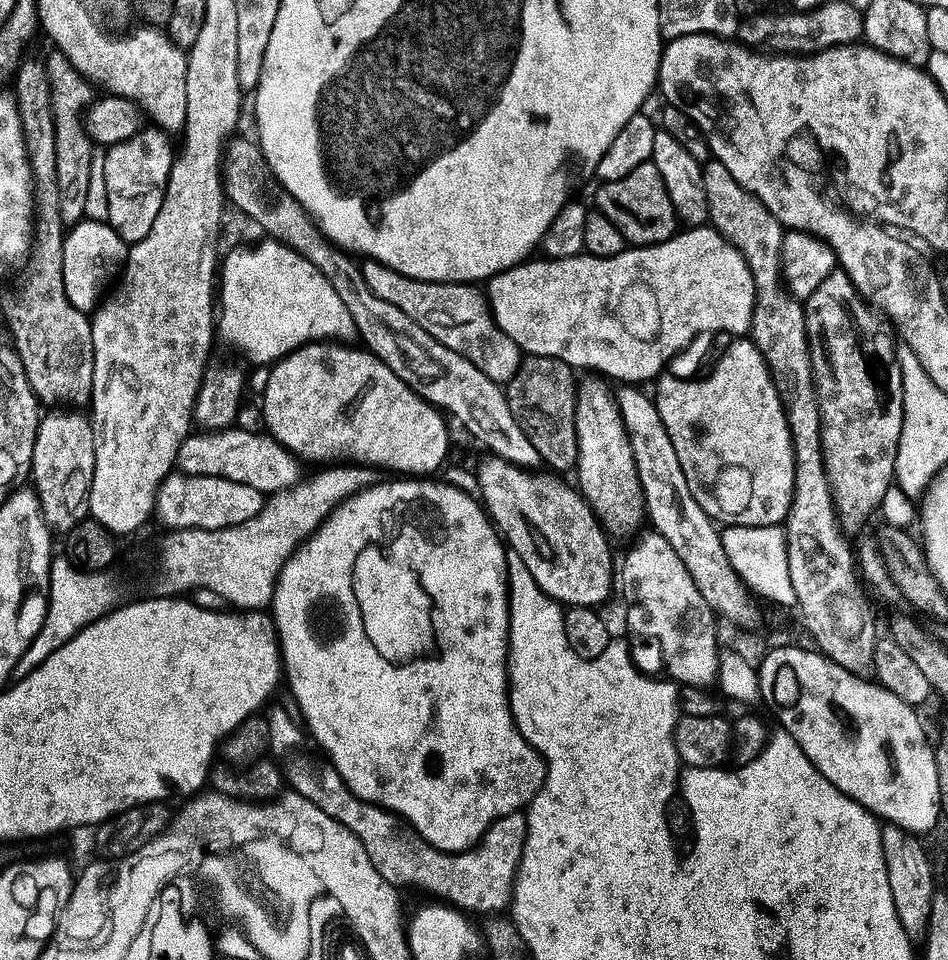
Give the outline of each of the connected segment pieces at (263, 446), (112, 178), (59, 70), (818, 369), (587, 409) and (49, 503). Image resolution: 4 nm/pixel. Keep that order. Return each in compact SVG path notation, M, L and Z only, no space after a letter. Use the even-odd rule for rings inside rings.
M231 428L215 432L202 432L200 436L196 436L197 434L189 435L180 448L177 460L179 471L189 476L218 477L234 483L244 484L244 486L255 488L255 490L262 492L266 496L273 496L278 492L291 491L301 483L304 476L301 468L303 465L297 457L285 450L270 434L264 432L256 434L238 429Z
M148 126L128 141L108 148L106 194L110 194L110 214L107 222L129 246L142 242L154 230L154 222L162 210L174 163L174 148L172 152L167 139L171 140L161 129Z
M53 51L52 57L47 57L46 63L50 74L50 86L52 87L52 109L56 119L56 141L58 142L58 194L62 204L62 218L65 225L75 226L86 217L86 198L90 194L90 174L94 174L94 150L97 145L93 143L85 128L85 113L97 99L98 92L92 81L86 79L76 69L63 52Z
M842 270L831 272L818 286L816 293L804 304L806 314L806 334L808 335L808 349L812 355L812 369L816 379L816 393L820 403L822 414L822 446L824 447L824 461L826 462L826 474L830 486L834 482L846 478L846 472L850 472L846 466L860 466L862 462L874 462L868 460L866 444L874 446L874 432L882 430L888 420L888 412L892 408L894 392L892 392L892 363L896 361L897 345L892 345L890 337L884 333L884 328L879 324L877 313L866 307L866 301L854 286L854 282ZM878 358L884 360L882 368L884 374L878 372Z
M581 379L576 393L576 429L580 455L578 488L604 525L605 532L621 532L624 536L635 537L641 531L639 528L645 527L646 509L644 491L634 462L634 450L630 446L628 431L619 403L614 399L614 392L607 388L609 385L603 379L590 379L594 380Z
M52 410L41 419L38 438L34 448L34 462L32 463L31 479L36 480L34 491L40 500L44 521L56 534L67 534L89 519L92 507L90 494L94 486L94 470L96 469L96 430L91 419L83 416L80 410Z

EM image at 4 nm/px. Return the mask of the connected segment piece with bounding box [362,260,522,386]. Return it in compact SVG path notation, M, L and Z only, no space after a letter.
M368 260L362 271L364 281L370 290L374 290L374 294L378 294L378 298L390 302L390 306L398 306L402 314L414 318L414 322L418 322L418 326L425 328L435 340L442 342L442 346L474 362L474 366L478 366L478 370L482 370L482 374L486 374L494 383L506 386L516 377L522 359L520 348L498 327L485 293L479 287L422 282L398 274L376 260Z

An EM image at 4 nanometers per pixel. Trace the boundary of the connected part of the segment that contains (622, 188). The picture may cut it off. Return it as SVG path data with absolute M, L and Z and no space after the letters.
M651 162L638 166L626 178L618 178L618 182L601 183L596 192L595 207L628 239L629 245L637 248L649 248L671 240L678 232L678 221L674 202L670 202L670 190L666 190L666 182L662 182L662 174L658 174L658 166Z

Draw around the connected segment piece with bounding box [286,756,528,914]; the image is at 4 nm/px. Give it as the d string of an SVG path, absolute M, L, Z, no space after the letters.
M308 756L294 759L289 759L288 768L286 766L286 780L291 791L314 802L322 814L330 814L334 822L346 826L350 834L357 836L362 846L366 846L374 870L396 889L417 888L420 892L429 892L432 895L429 897L465 914L504 914L511 909L512 897L516 894L516 875L520 873L524 848L528 845L528 818L524 812L503 816L483 840L467 852L439 852L400 817L356 797L331 763L323 759L311 760Z

